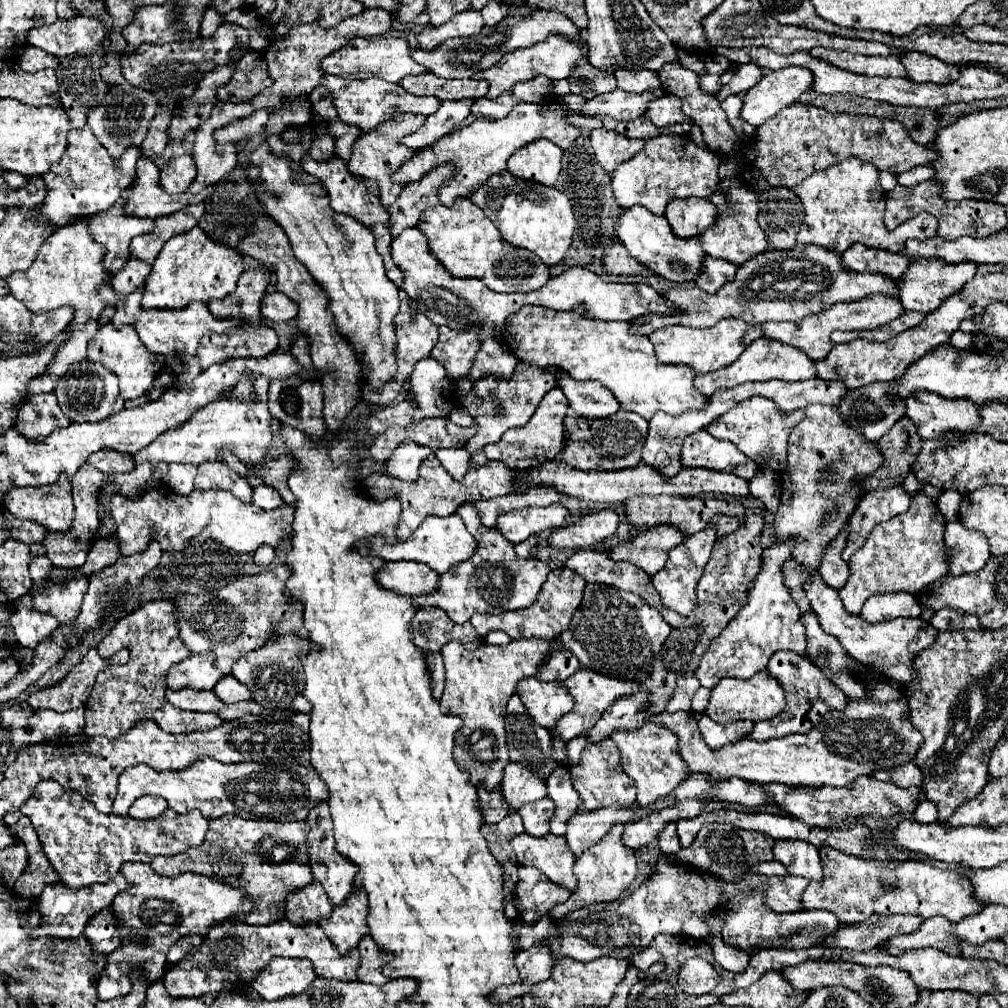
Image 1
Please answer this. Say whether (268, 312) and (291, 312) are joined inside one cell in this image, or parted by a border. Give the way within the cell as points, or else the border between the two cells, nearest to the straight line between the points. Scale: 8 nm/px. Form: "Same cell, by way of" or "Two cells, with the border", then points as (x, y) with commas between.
Same cell, by way of (279, 315)

